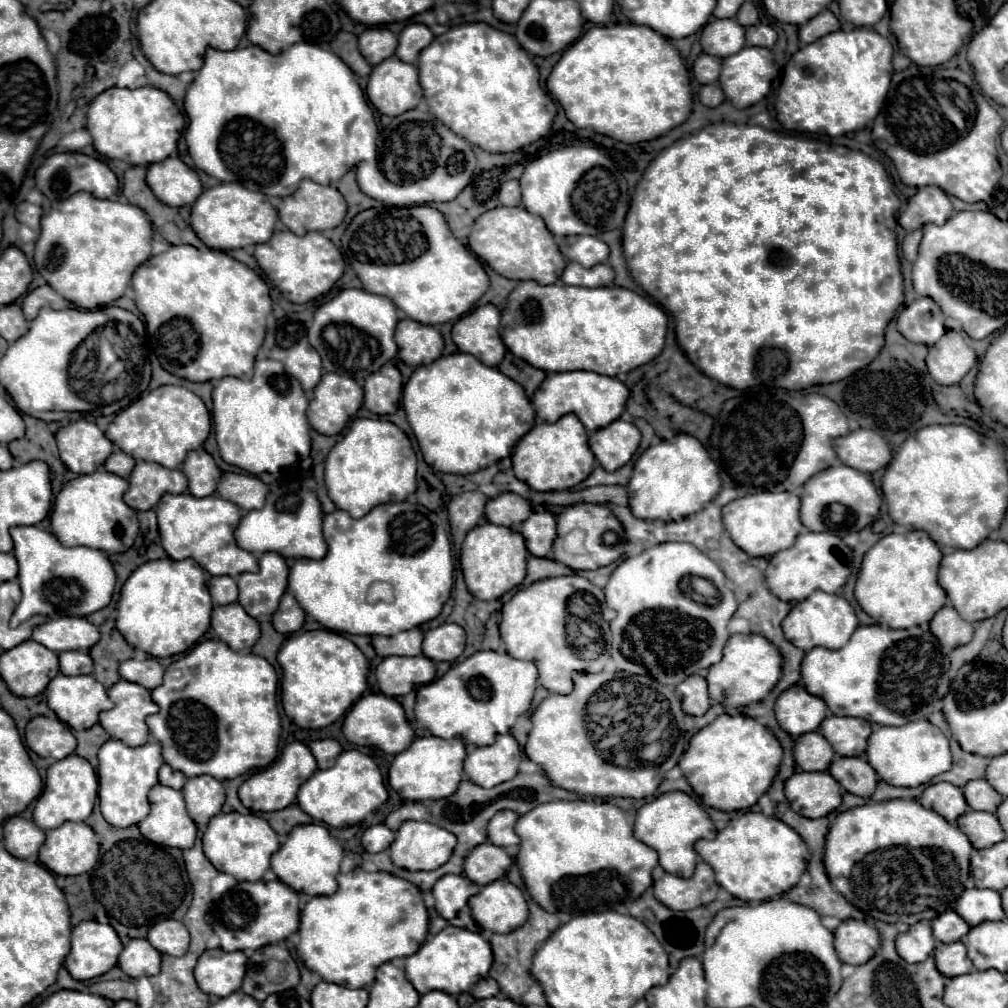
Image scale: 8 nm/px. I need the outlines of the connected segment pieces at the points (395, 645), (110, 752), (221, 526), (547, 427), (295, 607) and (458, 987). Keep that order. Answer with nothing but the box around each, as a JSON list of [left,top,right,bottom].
[[371,628,423,656],[99,740,163,828],[157,492,257,576],[513,414,595,492],[273,592,305,634],[405,926,493,996]]

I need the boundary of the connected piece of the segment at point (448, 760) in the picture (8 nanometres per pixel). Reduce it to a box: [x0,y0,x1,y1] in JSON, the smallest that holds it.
[389,736,465,800]

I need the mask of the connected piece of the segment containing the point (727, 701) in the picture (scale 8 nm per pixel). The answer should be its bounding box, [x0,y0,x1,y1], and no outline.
[707,634,781,708]

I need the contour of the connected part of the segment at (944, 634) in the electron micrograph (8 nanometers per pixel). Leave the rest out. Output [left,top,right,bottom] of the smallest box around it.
[931,606,973,648]

